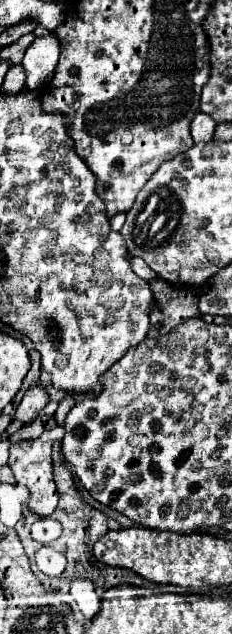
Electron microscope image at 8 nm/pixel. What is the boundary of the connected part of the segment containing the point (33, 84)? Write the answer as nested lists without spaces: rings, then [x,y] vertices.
[[[56,36],[36,38],[24,56],[24,70],[26,70],[26,84],[28,90],[40,90],[48,78],[52,78],[52,70],[56,68],[60,56],[60,44]]]

